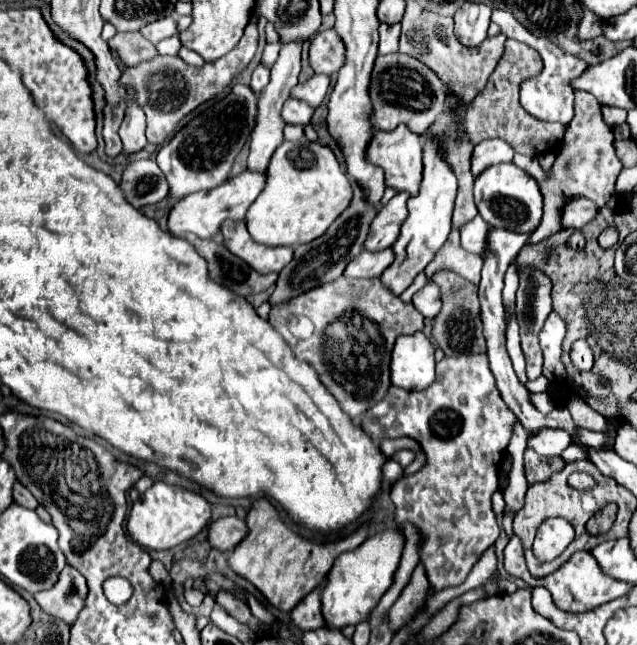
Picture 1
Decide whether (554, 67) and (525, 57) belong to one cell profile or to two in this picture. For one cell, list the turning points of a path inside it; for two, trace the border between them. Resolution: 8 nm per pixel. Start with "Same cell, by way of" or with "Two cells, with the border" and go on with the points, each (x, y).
Two cells, with the border (508, 39), (528, 44), (531, 48), (534, 48), (540, 54), (544, 64), (542, 72), (538, 76), (520, 85), (520, 97)

